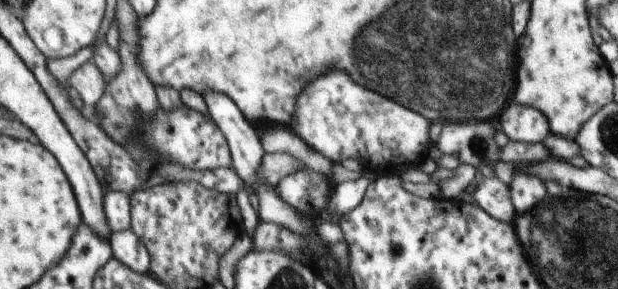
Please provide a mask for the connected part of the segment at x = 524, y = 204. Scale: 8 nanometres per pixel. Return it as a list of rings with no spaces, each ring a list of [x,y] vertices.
[[[516,172],[512,175],[512,182],[509,184],[510,198],[517,210],[517,214],[528,214],[545,200],[546,188],[541,178],[524,172]]]

